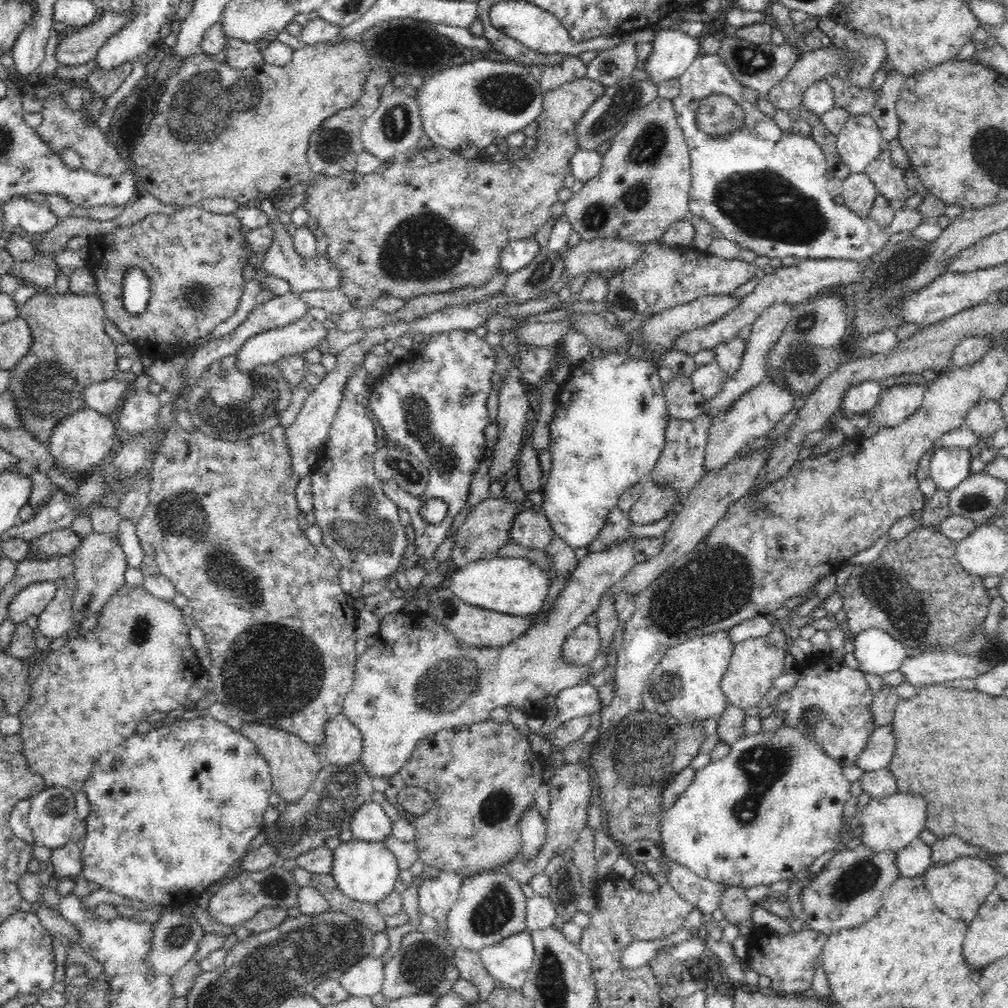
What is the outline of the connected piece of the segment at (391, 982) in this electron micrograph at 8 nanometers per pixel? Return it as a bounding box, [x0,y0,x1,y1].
[381,929,461,1001]

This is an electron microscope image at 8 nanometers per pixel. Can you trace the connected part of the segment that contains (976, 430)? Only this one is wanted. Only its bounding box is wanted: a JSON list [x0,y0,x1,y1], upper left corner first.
[965,400,1003,443]

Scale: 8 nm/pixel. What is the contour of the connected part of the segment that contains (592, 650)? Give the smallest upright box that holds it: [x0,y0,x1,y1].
[561,622,602,666]

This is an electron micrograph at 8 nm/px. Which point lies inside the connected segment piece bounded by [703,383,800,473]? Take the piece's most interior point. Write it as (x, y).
(753, 415)

